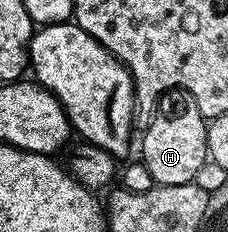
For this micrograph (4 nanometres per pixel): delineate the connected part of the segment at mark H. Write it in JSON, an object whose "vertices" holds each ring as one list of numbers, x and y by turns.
{"vertices":[[174,89,165,92,157,101,157,109,153,112,153,119,149,122,148,127,144,128,142,137,139,139,139,147,141,143,140,162,147,165,148,171,151,173,154,184,157,185,183,185,184,183,193,182,195,173,199,173,199,169,203,169,203,165,209,158,209,150,207,149,207,133,205,132,207,121,199,113,199,105,195,105,195,97,191,97,191,93]]}

